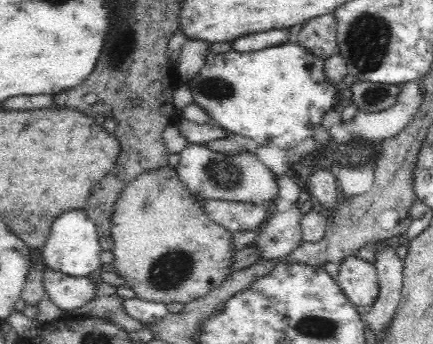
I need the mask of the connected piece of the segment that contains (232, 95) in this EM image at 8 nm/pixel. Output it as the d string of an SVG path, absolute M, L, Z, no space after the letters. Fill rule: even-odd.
M291 40L277 46L250 53L228 51L207 55L205 66L189 81L193 100L207 112L213 122L225 131L252 138L261 146L293 148L306 138L315 136L323 116L335 106L337 91L325 74L325 60L311 54L298 42Z

